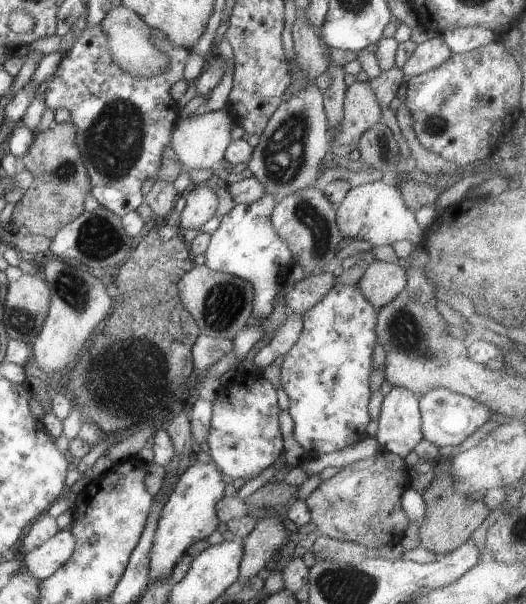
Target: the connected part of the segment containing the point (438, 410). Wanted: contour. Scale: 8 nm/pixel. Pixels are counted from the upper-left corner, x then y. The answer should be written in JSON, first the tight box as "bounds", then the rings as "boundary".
{"bounds":[418,389,493,448],"boundary":[[[432,389],[418,398],[422,438],[437,448],[457,446],[473,431],[489,421],[493,411],[487,405],[473,401],[473,398],[453,393],[448,389]]]}

